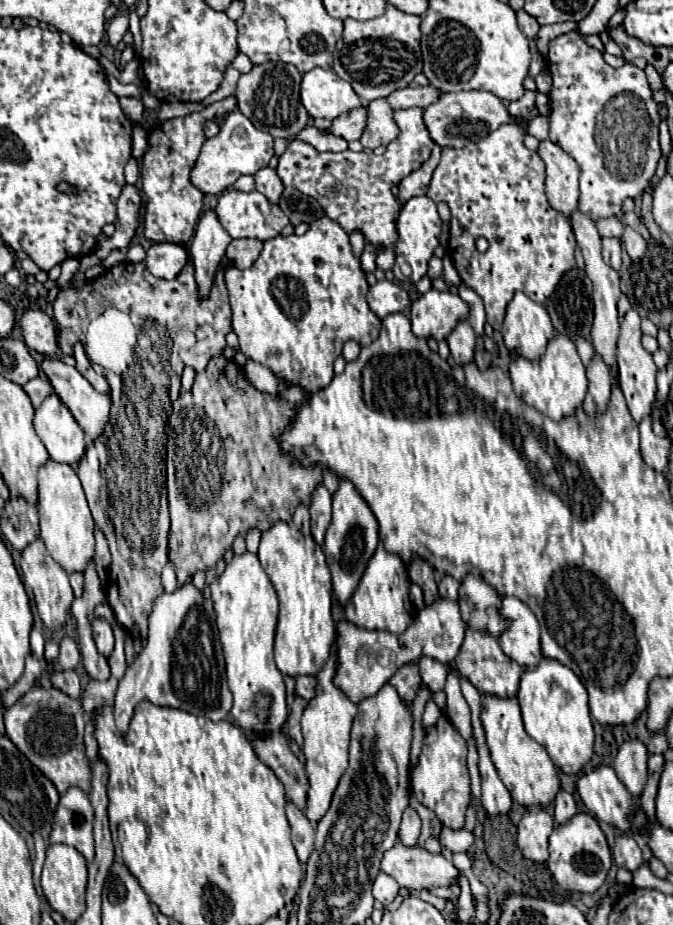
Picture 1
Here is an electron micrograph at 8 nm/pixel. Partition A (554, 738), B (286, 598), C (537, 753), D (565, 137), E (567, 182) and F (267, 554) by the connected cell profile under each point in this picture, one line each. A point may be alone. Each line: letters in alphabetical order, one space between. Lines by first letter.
A
B F
C
D
E

